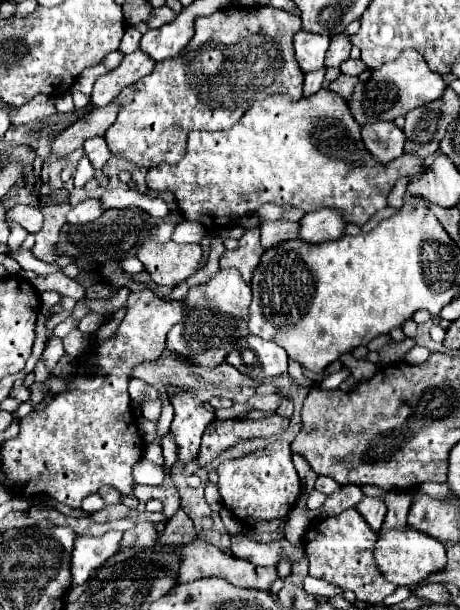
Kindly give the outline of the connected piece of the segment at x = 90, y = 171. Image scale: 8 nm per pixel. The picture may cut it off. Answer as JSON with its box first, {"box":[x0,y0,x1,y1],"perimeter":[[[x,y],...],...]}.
{"box":[74,155,95,188],"perimeter":[[[84,155],[78,162],[76,172],[74,174],[74,187],[83,188],[84,185],[94,178],[95,169],[92,166],[89,158]]]}

